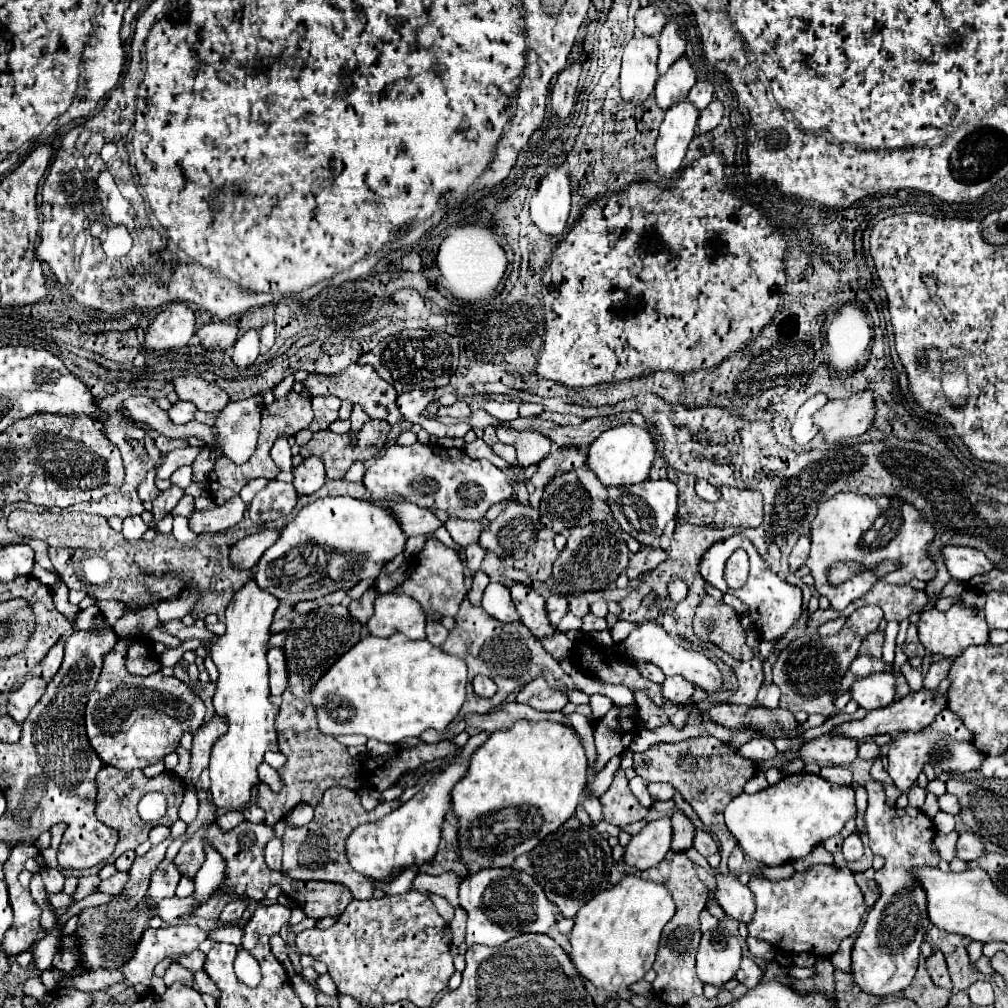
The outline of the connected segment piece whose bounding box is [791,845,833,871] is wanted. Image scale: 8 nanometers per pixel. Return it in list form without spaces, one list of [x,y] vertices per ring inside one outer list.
[[[817,845],[817,847],[813,847],[813,851],[811,851],[809,855],[791,861],[791,865],[793,865],[797,871],[805,871],[805,867],[819,865],[819,863],[825,863],[825,865],[831,865],[831,863],[833,863],[833,855],[831,855],[823,845]]]

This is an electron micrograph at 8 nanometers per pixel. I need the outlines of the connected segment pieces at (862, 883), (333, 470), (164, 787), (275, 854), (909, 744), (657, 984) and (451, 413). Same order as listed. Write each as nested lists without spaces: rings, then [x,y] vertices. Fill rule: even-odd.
[[[857,873],[857,875],[855,875],[855,881],[857,881],[857,885],[861,887],[861,891],[863,891],[863,895],[865,895],[865,903],[867,903],[869,907],[873,907],[873,903],[875,903],[875,901],[877,901],[877,897],[879,897],[875,881],[865,879],[865,877],[863,877],[863,873]]]
[[[371,419],[369,423],[365,423],[365,427],[355,435],[355,437],[357,437],[355,441],[353,441],[353,435],[351,435],[351,433],[337,435],[337,433],[325,429],[325,431],[317,431],[317,433],[311,437],[311,441],[301,447],[299,453],[305,455],[305,457],[309,457],[309,455],[319,457],[319,459],[325,463],[327,477],[329,477],[329,479],[339,479],[339,477],[343,477],[343,475],[347,473],[347,469],[351,467],[351,463],[355,463],[355,461],[369,461],[369,459],[377,457],[377,455],[381,453],[383,445],[385,445],[385,441],[387,441],[389,431],[391,431],[391,425],[389,425],[389,423],[385,423],[385,421],[375,421],[375,419]]]
[[[103,767],[97,775],[97,787],[99,787],[99,793],[97,793],[97,809],[95,809],[95,815],[101,823],[105,823],[107,827],[113,827],[117,833],[119,833],[119,843],[117,843],[117,849],[113,851],[113,855],[107,859],[107,863],[115,863],[115,859],[119,855],[123,855],[125,851],[129,849],[135,849],[137,845],[141,845],[149,831],[155,827],[155,825],[165,825],[165,827],[171,827],[175,821],[177,821],[177,811],[179,811],[179,805],[183,803],[183,793],[185,793],[185,785],[183,781],[179,781],[173,773],[163,773],[155,779],[147,779],[143,775],[143,771],[121,771],[117,767]],[[149,791],[161,791],[167,795],[167,801],[169,801],[169,809],[167,809],[167,815],[161,817],[159,821],[155,823],[145,823],[139,813],[137,813],[137,803],[139,799],[149,793]]]
[[[271,839],[265,847],[265,863],[271,869],[281,869],[281,839]]]
[[[921,729],[917,733],[913,731],[903,731],[899,733],[899,737],[895,737],[889,745],[889,775],[891,779],[895,781],[895,785],[907,793],[911,789],[911,785],[917,781],[919,773],[923,771],[925,763],[931,761],[931,757],[935,759],[933,765],[935,769],[943,771],[943,773],[953,773],[953,771],[959,771],[959,773],[967,773],[967,771],[977,771],[977,767],[981,767],[981,759],[985,759],[981,755],[981,751],[977,751],[977,747],[973,747],[971,741],[957,741],[957,739],[949,739],[949,735],[941,735],[939,731],[933,731],[933,729]]]
[[[669,851],[657,867],[643,871],[641,877],[651,879],[655,883],[663,883],[671,891],[677,903],[675,917],[663,927],[661,945],[657,951],[657,959],[653,963],[653,969],[657,973],[657,979],[653,981],[653,991],[661,1003],[683,1007],[691,997],[703,993],[703,983],[697,979],[697,973],[695,973],[695,953],[701,939],[699,913],[705,909],[709,891],[705,883],[697,877],[693,863],[687,859],[683,851]]]
[[[459,399],[457,403],[453,403],[453,405],[449,405],[449,407],[439,407],[437,415],[439,415],[439,417],[465,419],[465,417],[471,415],[471,409],[469,409],[469,403],[467,403],[467,401],[461,401],[461,399]]]

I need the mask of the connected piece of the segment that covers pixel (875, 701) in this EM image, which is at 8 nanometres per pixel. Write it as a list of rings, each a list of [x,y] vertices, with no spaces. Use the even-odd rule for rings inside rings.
[[[873,673],[865,679],[855,681],[853,685],[853,699],[865,709],[879,709],[885,707],[889,703],[893,703],[895,699],[895,673]]]

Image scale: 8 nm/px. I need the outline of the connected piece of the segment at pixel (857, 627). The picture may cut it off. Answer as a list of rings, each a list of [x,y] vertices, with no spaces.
[[[867,605],[855,609],[847,617],[845,625],[837,635],[821,637],[817,629],[809,629],[803,637],[791,641],[773,663],[773,683],[781,689],[779,707],[789,709],[791,713],[797,713],[801,709],[805,713],[819,713],[825,717],[837,715],[835,709],[837,687],[841,685],[841,679],[845,677],[851,661],[857,657],[861,639],[867,637],[871,631],[877,631],[881,619],[883,619],[881,607]]]

